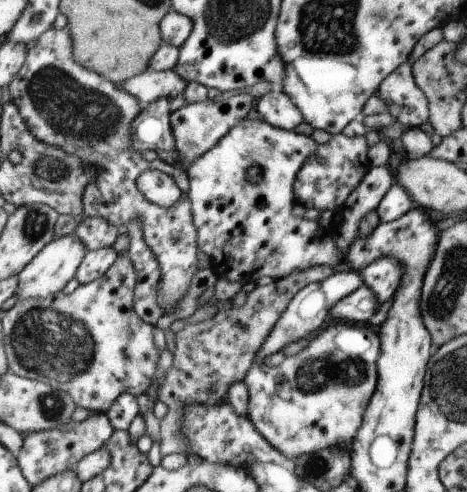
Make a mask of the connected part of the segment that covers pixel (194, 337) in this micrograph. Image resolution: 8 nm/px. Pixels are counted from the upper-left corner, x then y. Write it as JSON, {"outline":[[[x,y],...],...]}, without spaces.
{"outline":[[[313,266],[313,268],[307,268],[303,272],[295,272],[295,274],[283,276],[279,280],[273,279],[267,285],[257,285],[252,292],[246,294],[246,300],[242,306],[222,305],[219,307],[218,312],[209,320],[188,323],[174,334],[175,350],[172,353],[171,362],[167,365],[169,370],[164,375],[165,377],[157,396],[167,408],[165,416],[159,419],[159,452],[161,457],[167,454],[189,454],[187,452],[187,442],[185,442],[185,438],[183,438],[183,434],[179,430],[179,424],[181,424],[181,418],[183,418],[183,404],[215,406],[215,404],[223,402],[227,394],[227,388],[233,382],[241,382],[244,379],[247,370],[253,363],[253,356],[255,356],[257,348],[261,346],[261,342],[269,334],[269,331],[273,328],[291,298],[295,296],[295,293],[299,292],[306,284],[320,282],[320,280],[331,274],[331,269],[329,266]]]}

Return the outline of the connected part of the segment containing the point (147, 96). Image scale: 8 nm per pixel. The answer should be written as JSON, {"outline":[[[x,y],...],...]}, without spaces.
{"outline":[[[145,69],[143,74],[131,76],[123,82],[116,84],[117,88],[131,94],[141,106],[147,106],[157,98],[168,98],[169,100],[183,94],[187,82],[179,78],[173,70],[149,71]]]}

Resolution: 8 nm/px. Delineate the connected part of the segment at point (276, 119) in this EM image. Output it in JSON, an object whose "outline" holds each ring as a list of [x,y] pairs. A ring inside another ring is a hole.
{"outline":[[[278,85],[258,99],[256,110],[263,122],[283,130],[292,130],[303,120],[293,100]]]}

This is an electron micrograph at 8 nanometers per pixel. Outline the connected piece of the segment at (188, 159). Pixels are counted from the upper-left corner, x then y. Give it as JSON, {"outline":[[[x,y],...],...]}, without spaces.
{"outline":[[[240,93],[220,101],[207,98],[201,102],[184,104],[181,108],[170,113],[170,126],[173,140],[175,140],[175,152],[179,156],[177,164],[182,167],[181,169],[185,170],[195,158],[208,152],[209,148],[215,147],[231,128],[241,123],[251,110],[252,101],[251,95]]]}

